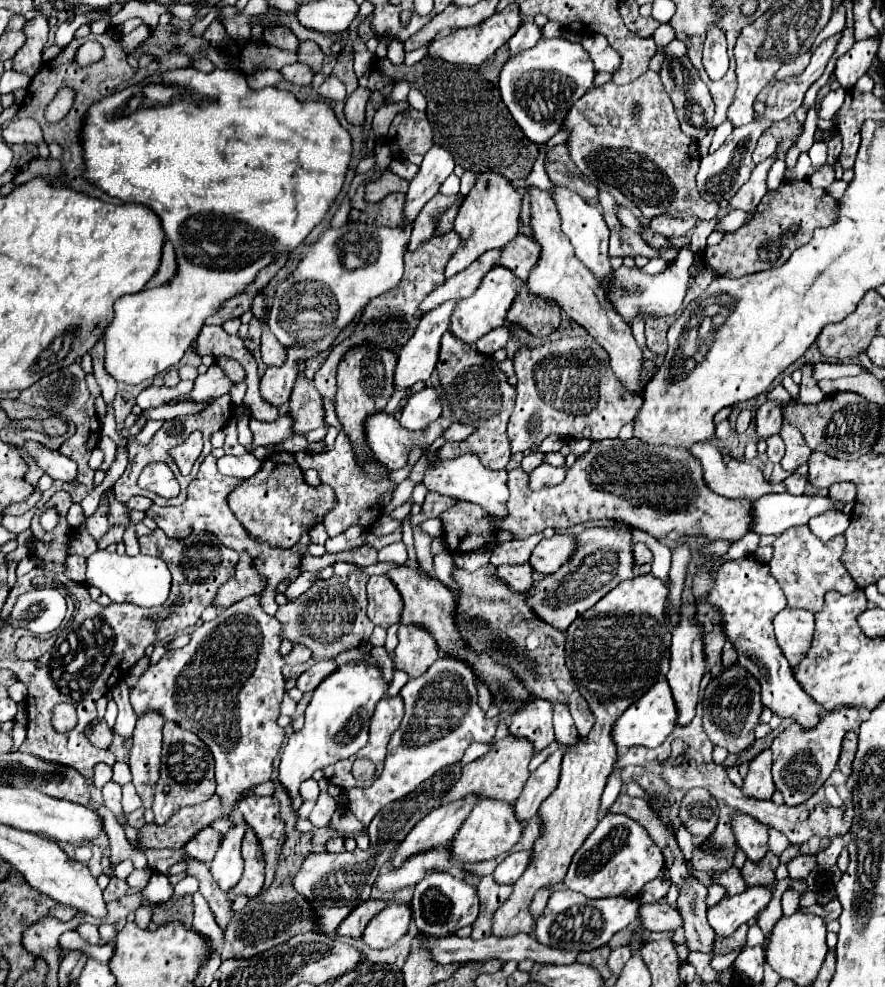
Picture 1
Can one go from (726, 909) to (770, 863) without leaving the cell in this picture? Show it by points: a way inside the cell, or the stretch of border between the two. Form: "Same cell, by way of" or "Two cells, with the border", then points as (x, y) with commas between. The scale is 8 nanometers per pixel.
Two cells, with the border (747, 887), (769, 887)

